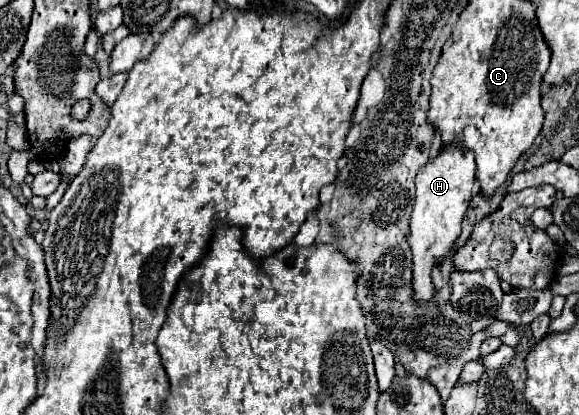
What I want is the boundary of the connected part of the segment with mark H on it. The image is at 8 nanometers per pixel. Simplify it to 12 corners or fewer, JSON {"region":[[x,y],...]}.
{"region":[[444,147],[416,177],[412,299],[434,297],[472,199],[472,151]]}

